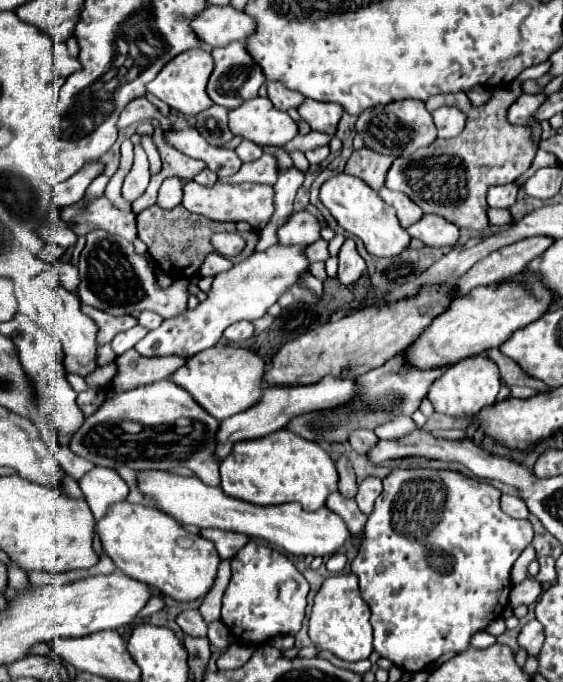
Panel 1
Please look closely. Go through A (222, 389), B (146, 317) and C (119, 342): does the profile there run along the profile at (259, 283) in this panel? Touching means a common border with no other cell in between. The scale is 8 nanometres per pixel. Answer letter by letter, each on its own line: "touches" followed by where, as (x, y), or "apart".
A: touches (205, 348)
B: touches (157, 326)
C: touches (140, 339)

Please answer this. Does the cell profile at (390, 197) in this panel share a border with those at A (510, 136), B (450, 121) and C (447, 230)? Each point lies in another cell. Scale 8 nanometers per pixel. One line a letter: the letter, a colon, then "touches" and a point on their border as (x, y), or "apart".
A: touches (406, 196)
B: apart
C: touches (415, 222)

